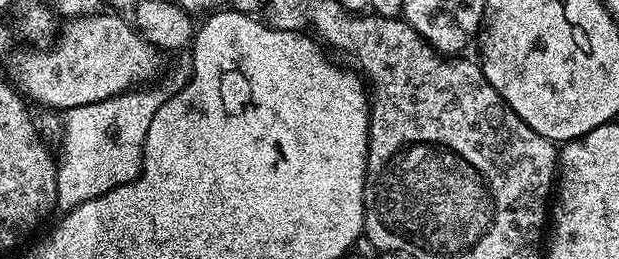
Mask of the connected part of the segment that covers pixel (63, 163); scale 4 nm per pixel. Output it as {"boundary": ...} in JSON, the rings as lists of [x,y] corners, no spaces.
{"boundary":[[[144,85],[118,95],[109,97],[105,101],[93,101],[89,105],[77,105],[73,109],[62,112],[63,119],[63,152],[58,152],[57,166],[57,197],[56,204],[64,212],[72,211],[77,205],[85,201],[93,201],[93,197],[101,197],[101,193],[109,193],[139,176],[143,167],[143,146],[145,133],[149,133],[149,125],[157,109],[167,100],[168,92],[162,91],[155,85]]]}

